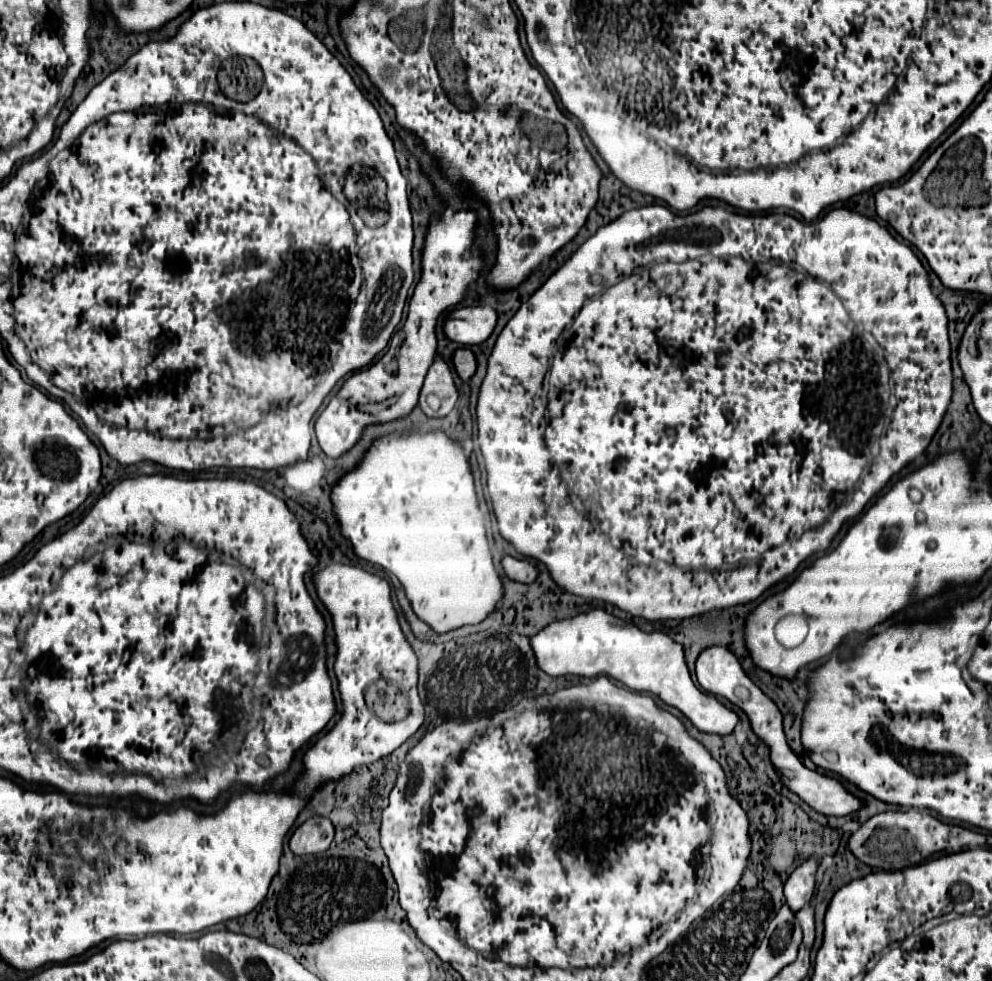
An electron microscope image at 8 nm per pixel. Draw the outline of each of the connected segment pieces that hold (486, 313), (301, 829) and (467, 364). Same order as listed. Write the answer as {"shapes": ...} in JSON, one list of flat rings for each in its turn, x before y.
{"shapes":[[[490,306,456,308,444,322,444,332,458,344,482,344,490,338,498,322,498,312]],[[314,816,298,826,290,838,290,848,294,854,314,854,328,850,334,838,334,826,328,818]],[[458,348,454,352,454,368,456,368,458,376,464,382,468,382,476,372,476,356,474,356,474,352,470,348]]]}

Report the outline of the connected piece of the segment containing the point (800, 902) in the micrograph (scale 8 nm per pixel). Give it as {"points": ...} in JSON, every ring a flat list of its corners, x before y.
{"points":[[808,858,790,874,784,886,784,894,786,894,788,906,794,912,798,912,812,898,816,888,816,872,818,872,818,860]]}

